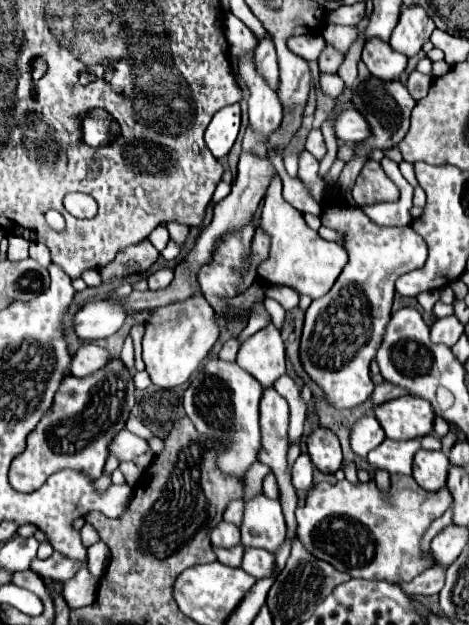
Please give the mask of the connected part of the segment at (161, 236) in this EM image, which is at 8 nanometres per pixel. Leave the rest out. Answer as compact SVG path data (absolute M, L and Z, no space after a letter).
M158 225L156 231L152 231L152 233L148 235L148 241L150 241L158 251L162 251L162 249L166 247L168 239L170 239L170 235L168 235L168 229L166 229L164 225Z

